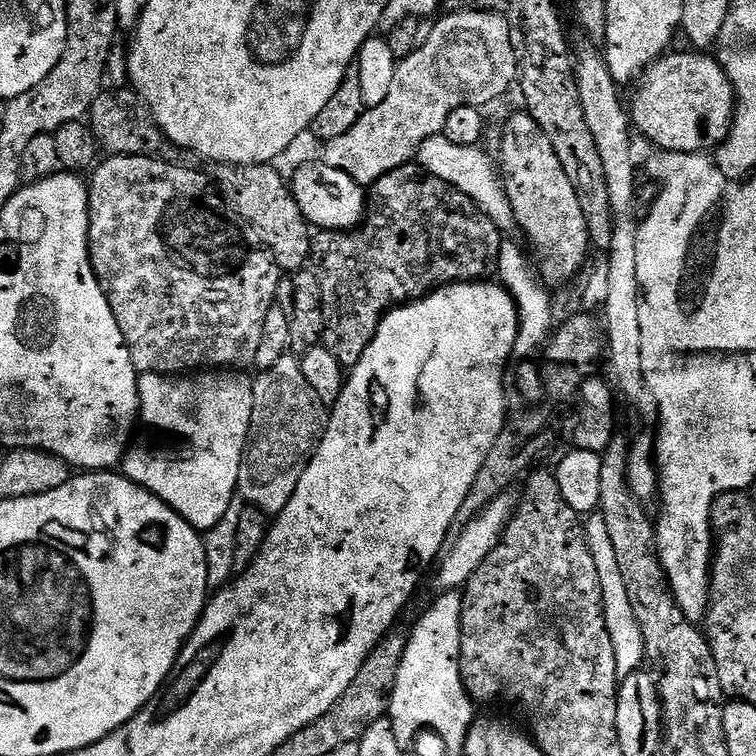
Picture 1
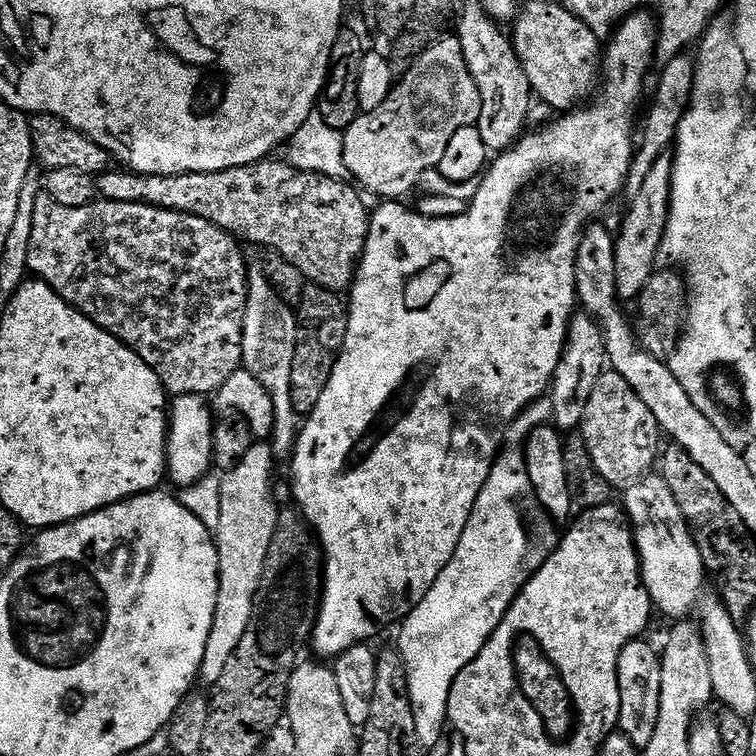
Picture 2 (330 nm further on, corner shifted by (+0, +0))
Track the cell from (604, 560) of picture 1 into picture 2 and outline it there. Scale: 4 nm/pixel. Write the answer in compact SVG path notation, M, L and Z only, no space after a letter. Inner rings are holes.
M541 398L529 404L508 427L503 445L492 462L490 474L478 494L478 502L474 502L474 510L466 522L466 530L462 530L462 538L450 562L442 574L438 574L426 598L422 598L422 602L418 602L418 606L399 625L398 655L402 661L403 675L408 675L406 696L413 707L411 717L416 721L416 738L421 742L427 741L428 731L447 717L450 690L460 671L479 654L490 634L494 634L498 622L502 622L504 608L514 602L514 594L524 588L524 584L543 566L544 560L551 556L560 541L558 532L556 536L552 529L553 521L535 498L524 458L526 454L558 454L558 445L563 442L559 433L531 434L532 428L546 422L548 424L552 419L550 400Z

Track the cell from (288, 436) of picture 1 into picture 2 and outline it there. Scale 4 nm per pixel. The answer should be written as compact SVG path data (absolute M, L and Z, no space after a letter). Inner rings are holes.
M268 442L249 443L246 454L236 467L225 471L221 479L220 508L214 513L214 539L220 559L220 585L218 602L214 610L214 622L210 626L210 638L206 642L206 654L202 658L199 679L214 686L226 670L226 662L238 650L242 634L252 620L256 592L264 576L270 542L274 538L280 512L272 497L272 471L278 463L274 449Z

